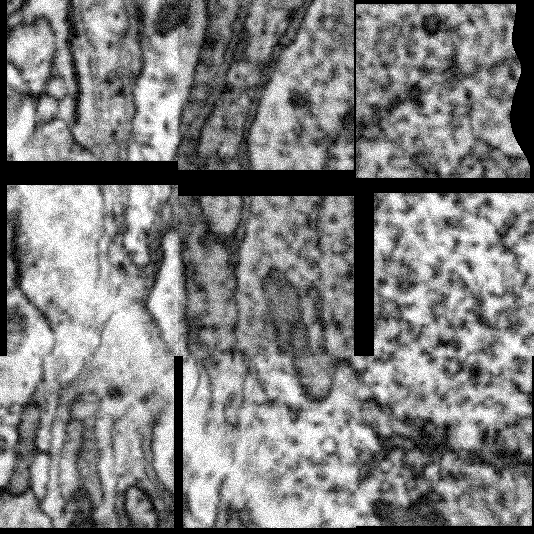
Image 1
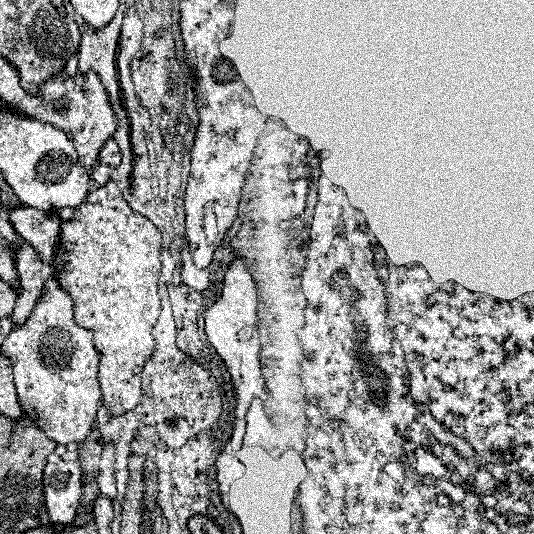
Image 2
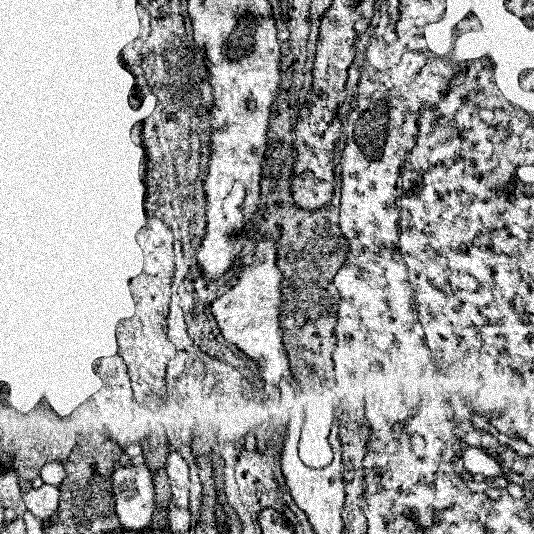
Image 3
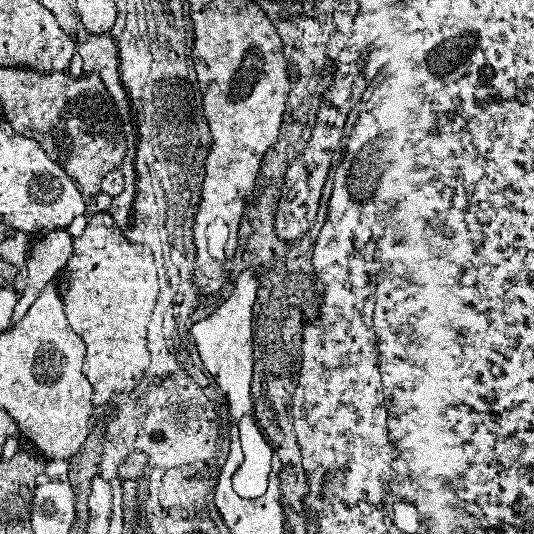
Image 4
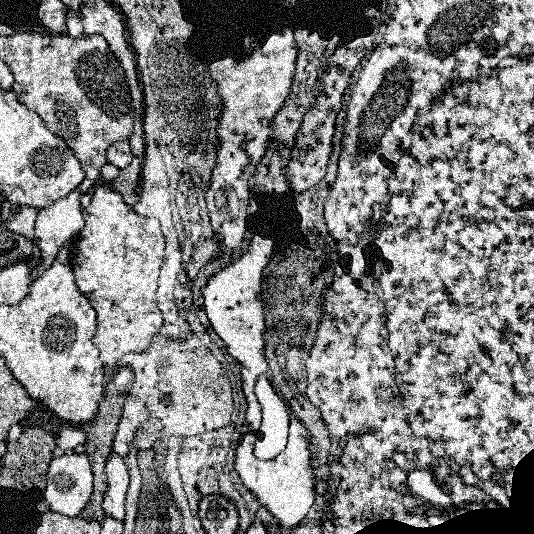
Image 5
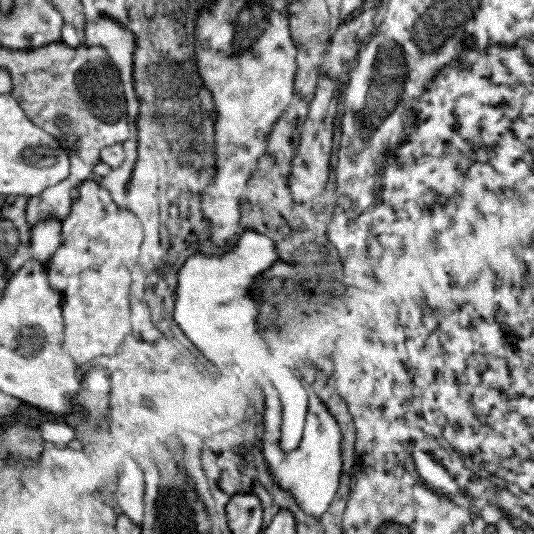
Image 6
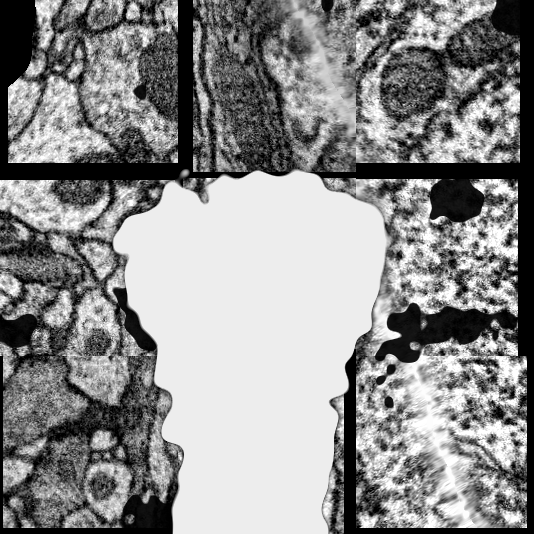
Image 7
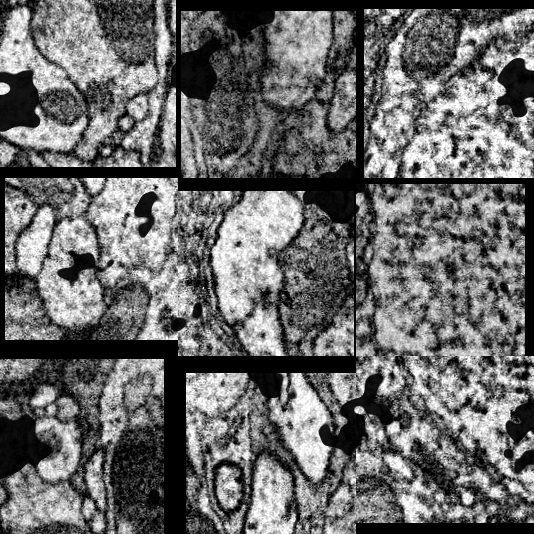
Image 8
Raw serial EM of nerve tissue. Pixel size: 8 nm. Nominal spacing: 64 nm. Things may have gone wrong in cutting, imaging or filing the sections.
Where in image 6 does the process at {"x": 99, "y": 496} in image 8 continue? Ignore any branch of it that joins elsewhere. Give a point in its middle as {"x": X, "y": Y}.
{"x": 130, "y": 496}

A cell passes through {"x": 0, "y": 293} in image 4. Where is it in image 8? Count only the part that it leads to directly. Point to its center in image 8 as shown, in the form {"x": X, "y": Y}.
{"x": 32, "y": 244}

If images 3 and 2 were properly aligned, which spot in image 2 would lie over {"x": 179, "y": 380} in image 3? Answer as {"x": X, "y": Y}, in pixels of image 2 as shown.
{"x": 157, "y": 374}

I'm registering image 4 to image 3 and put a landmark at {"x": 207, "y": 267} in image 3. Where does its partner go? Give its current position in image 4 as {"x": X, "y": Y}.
{"x": 190, "y": 294}

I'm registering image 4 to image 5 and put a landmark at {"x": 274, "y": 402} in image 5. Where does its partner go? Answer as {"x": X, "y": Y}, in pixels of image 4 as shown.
{"x": 262, "y": 438}

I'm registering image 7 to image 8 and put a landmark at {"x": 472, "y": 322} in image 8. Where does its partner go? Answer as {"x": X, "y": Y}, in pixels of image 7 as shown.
{"x": 490, "y": 351}

